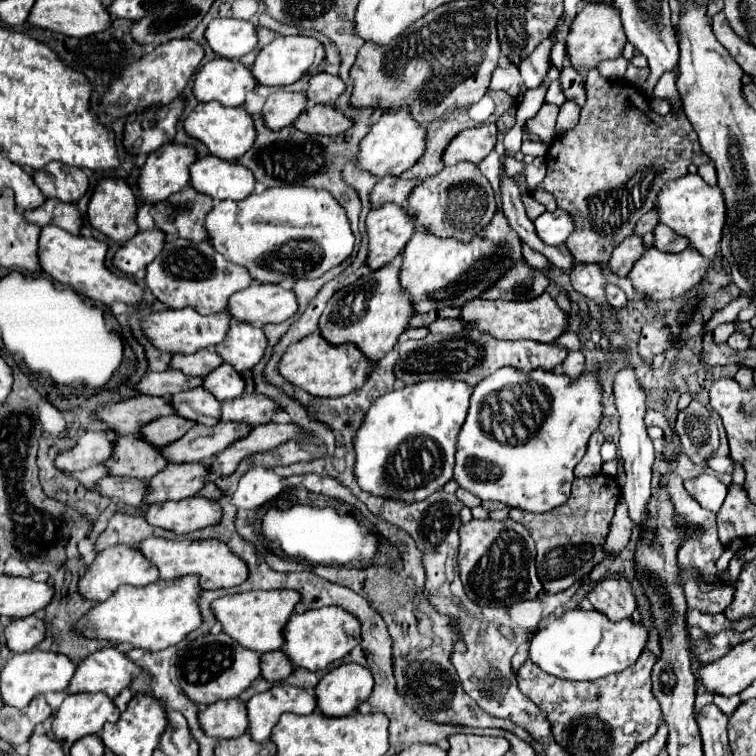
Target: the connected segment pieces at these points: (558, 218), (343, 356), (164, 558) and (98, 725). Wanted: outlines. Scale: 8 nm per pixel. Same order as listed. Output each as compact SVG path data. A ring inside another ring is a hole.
M556 209L552 213L542 213L536 221L536 233L548 245L564 245L568 235L574 231L574 219L564 209Z
M320 331L304 337L302 341L290 345L286 353L280 359L280 373L290 383L302 387L304 391L312 393L314 397L340 397L352 393L356 387L362 387L374 369L376 363L372 363L354 343L334 345L328 343Z
M146 539L140 545L142 553L160 569L160 579L178 579L184 575L200 575L202 589L220 589L220 587L236 587L248 579L248 567L238 555L228 551L226 543L220 541L172 541L172 539Z
M70 693L56 711L52 729L56 739L74 743L80 737L100 733L104 723L116 723L118 717L118 707L102 693Z

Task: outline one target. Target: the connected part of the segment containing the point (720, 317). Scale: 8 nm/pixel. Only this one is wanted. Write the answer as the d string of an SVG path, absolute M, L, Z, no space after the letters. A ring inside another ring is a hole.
M740 295L740 297L732 299L725 308L716 311L711 319L702 326L702 329L704 329L701 330L702 336L708 331L713 331L718 324L735 320L736 315L738 315L744 307L748 307L752 301L754 301L752 295L750 295L750 297L742 297L742 295Z

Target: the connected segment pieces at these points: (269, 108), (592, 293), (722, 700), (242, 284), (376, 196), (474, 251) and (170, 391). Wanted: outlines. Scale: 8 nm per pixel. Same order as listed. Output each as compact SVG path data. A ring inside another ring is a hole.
M274 91L268 99L266 105L262 109L262 117L266 127L270 127L272 131L280 131L282 127L292 125L300 111L304 111L306 107L306 93L288 93L288 91Z
M584 263L584 265L578 265L570 271L570 281L572 281L572 287L582 293L582 295L588 295L588 297L594 297L598 299L604 309L608 309L610 305L606 303L604 299L604 293L602 293L602 287L606 285L606 279L602 277L600 269L596 267L596 263Z
M714 695L714 705L722 711L722 713L726 713L728 717L736 711L736 707L740 705L740 697L736 695L736 697L724 697L724 695Z
M180 237L168 239L164 251L146 269L146 285L158 301L166 303L170 309L182 309L188 305L202 315L224 311L228 307L228 299L252 283L254 279L244 271L244 267L228 263L208 241L192 243Z
M388 177L388 179L380 179L372 191L372 205L378 207L386 201L392 203L400 203L406 205L408 197L412 193L412 189L418 185L416 179L402 179L402 177Z
M496 211L488 227L484 227L476 239L460 243L458 239L444 239L432 235L430 231L416 229L412 239L404 247L404 263L400 271L400 281L412 295L414 311L428 313L432 309L456 307L462 309L468 301L480 297L500 275L512 269L514 263L522 261L522 239L508 227L502 211Z
M166 369L162 373L146 373L136 389L138 393L146 393L146 395L172 397L180 391L202 387L202 383L204 383L204 377L186 377L182 371Z

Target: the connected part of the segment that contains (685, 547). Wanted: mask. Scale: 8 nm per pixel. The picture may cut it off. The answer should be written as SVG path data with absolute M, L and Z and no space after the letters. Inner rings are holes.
M668 471L660 477L664 487L668 487L668 495L672 495L672 503L676 509L676 519L680 521L680 527L684 529L684 543L680 545L678 553L678 565L680 567L696 567L702 575L718 575L718 569L714 567L714 561L724 553L724 547L720 543L716 533L716 513L704 509L682 485L682 477L676 471Z

